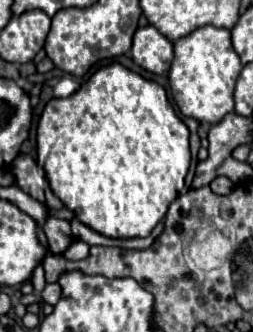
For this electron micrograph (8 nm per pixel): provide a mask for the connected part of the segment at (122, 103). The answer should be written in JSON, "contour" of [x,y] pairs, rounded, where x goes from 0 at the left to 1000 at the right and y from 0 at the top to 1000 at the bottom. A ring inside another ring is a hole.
{"contour":[[[443,190],[419,202],[395,202],[379,220],[356,226],[356,238],[340,250],[324,250],[324,262],[285,280],[277,292],[253,298],[206,298],[182,310],[166,352],[150,364],[150,389],[142,389],[142,455],[146,494],[182,515],[182,539],[198,551],[198,569],[221,581],[221,593],[237,593],[237,605],[292,636],[292,648],[348,678],[356,690],[419,708],[419,714],[482,714],[482,720],[514,720],[514,714],[585,714],[601,702],[601,690],[640,666],[640,654],[664,636],[664,617],[696,599],[696,587],[731,563],[731,533],[751,503],[751,395],[743,383],[704,358],[704,346],[688,340],[664,286],[648,274],[640,256],[625,256],[617,244],[569,238],[561,226],[498,208],[474,190]]]}

